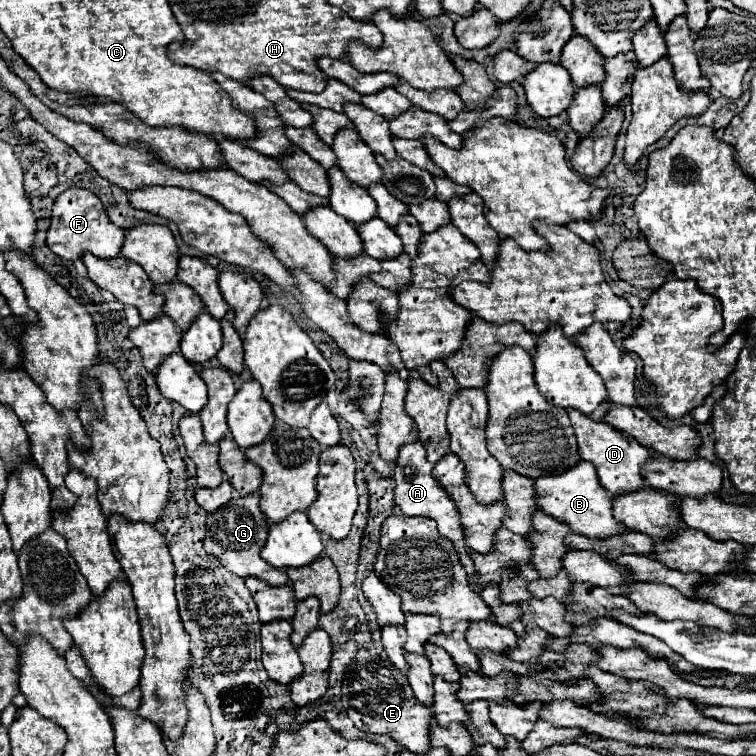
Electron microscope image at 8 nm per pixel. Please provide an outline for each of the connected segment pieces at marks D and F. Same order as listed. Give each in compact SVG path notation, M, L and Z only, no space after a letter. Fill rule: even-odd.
M568 410L576 440L578 440L578 454L582 460L588 460L600 470L600 484L614 496L618 492L636 492L642 488L642 474L640 468L648 460L652 460L652 452L638 444L632 436L626 436L618 432L616 428L608 426L606 422L592 422L586 414L580 414L578 410Z
M72 188L60 194L60 198L56 198L54 208L52 208L48 238L46 238L48 248L56 256L60 256L62 260L70 260L70 262L78 260L86 252L98 258L116 258L120 256L122 242L124 242L124 230L110 222L96 194L92 194L90 190Z

